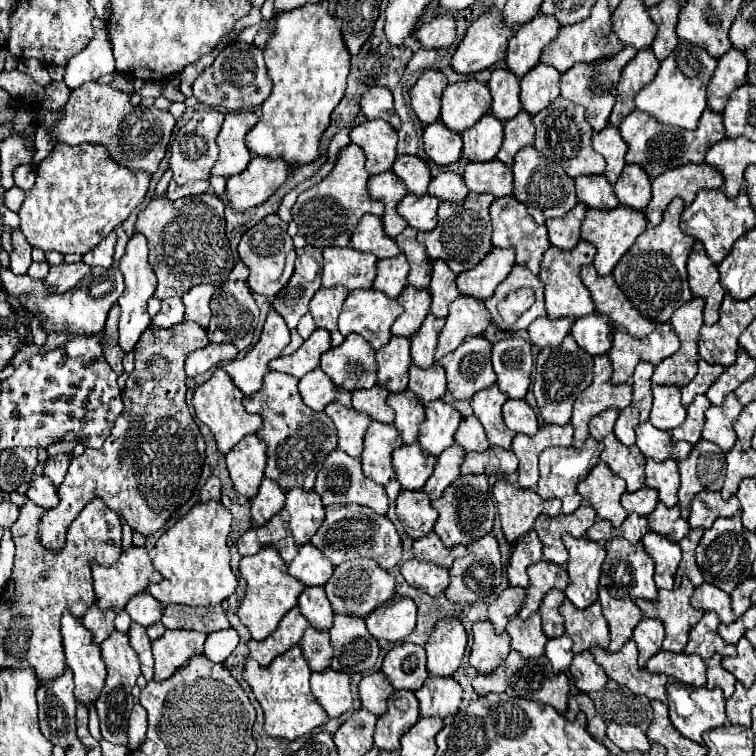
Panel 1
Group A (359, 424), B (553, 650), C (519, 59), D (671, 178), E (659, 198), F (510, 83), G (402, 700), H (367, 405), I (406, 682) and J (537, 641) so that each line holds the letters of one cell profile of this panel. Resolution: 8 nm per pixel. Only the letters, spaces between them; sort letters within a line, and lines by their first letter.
A
B
C
D E
F
G
H
I
J

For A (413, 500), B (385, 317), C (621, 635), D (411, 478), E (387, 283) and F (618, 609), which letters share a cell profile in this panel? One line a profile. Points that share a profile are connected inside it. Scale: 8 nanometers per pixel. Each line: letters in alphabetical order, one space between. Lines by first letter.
A
B
C F
D
E

